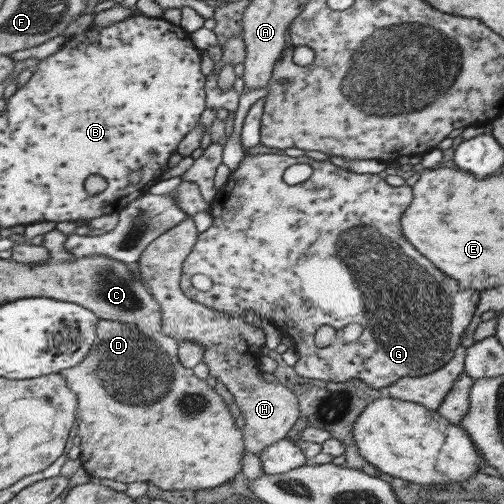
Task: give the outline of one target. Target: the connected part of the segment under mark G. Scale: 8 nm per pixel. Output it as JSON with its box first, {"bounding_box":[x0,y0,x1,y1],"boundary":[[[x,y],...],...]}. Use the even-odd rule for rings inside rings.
{"bounding_box":[182,153,479,391],"boundary":[[[248,153],[244,156],[243,162],[239,164],[239,168],[235,168],[229,176],[228,182],[225,182],[221,191],[218,192],[216,198],[211,203],[210,213],[213,219],[212,225],[199,234],[199,240],[195,244],[194,251],[187,256],[185,264],[183,264],[182,284],[183,291],[187,295],[193,297],[195,301],[209,308],[221,310],[221,312],[231,313],[236,317],[244,317],[245,310],[251,309],[259,317],[267,318],[280,331],[287,331],[293,339],[295,339],[294,350],[299,355],[299,359],[294,364],[295,374],[303,378],[317,379],[323,381],[331,381],[335,383],[347,382],[353,379],[360,379],[365,382],[371,389],[379,389],[383,391],[385,386],[389,386],[391,382],[403,378],[403,376],[423,376],[430,372],[435,372],[437,368],[441,368],[454,354],[454,350],[458,347],[460,339],[469,333],[472,325],[477,317],[476,308],[479,300],[479,292],[473,288],[462,288],[455,284],[455,280],[451,280],[449,276],[443,276],[429,260],[425,260],[403,236],[401,236],[401,213],[405,210],[405,206],[411,203],[411,190],[409,185],[388,186],[377,174],[357,174],[345,167],[335,166],[335,164],[326,160],[314,160],[305,155],[291,157],[287,154],[257,154]],[[293,164],[309,164],[312,169],[311,175],[307,180],[294,185],[289,185],[283,180],[283,174],[287,172],[289,166]],[[339,248],[343,250],[351,250],[349,254],[339,254]],[[204,274],[212,281],[212,287],[207,291],[197,290],[193,286],[193,276]],[[349,323],[357,323],[361,325],[361,334],[359,338],[351,343],[351,352],[339,354],[339,356],[325,356],[323,358],[313,358],[313,350],[317,350],[314,344],[313,334],[319,326],[327,324],[335,330],[339,330]]]}

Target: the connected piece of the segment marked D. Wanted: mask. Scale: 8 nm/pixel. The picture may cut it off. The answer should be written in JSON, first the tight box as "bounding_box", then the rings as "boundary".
{"bounding_box":[60,319,246,490],"boundary":[[[101,319],[97,327],[98,338],[91,354],[76,367],[66,368],[60,373],[67,378],[69,388],[78,397],[78,436],[82,443],[80,461],[89,476],[99,479],[109,479],[131,484],[131,482],[151,482],[162,490],[199,490],[199,488],[215,488],[241,475],[241,457],[246,450],[246,442],[242,430],[235,426],[235,418],[229,410],[229,406],[223,402],[223,398],[215,392],[215,388],[209,386],[205,380],[201,380],[193,374],[193,370],[187,368],[178,355],[179,341],[177,338],[167,336],[161,331],[146,330],[141,326],[131,323],[123,323],[114,320]]]}

